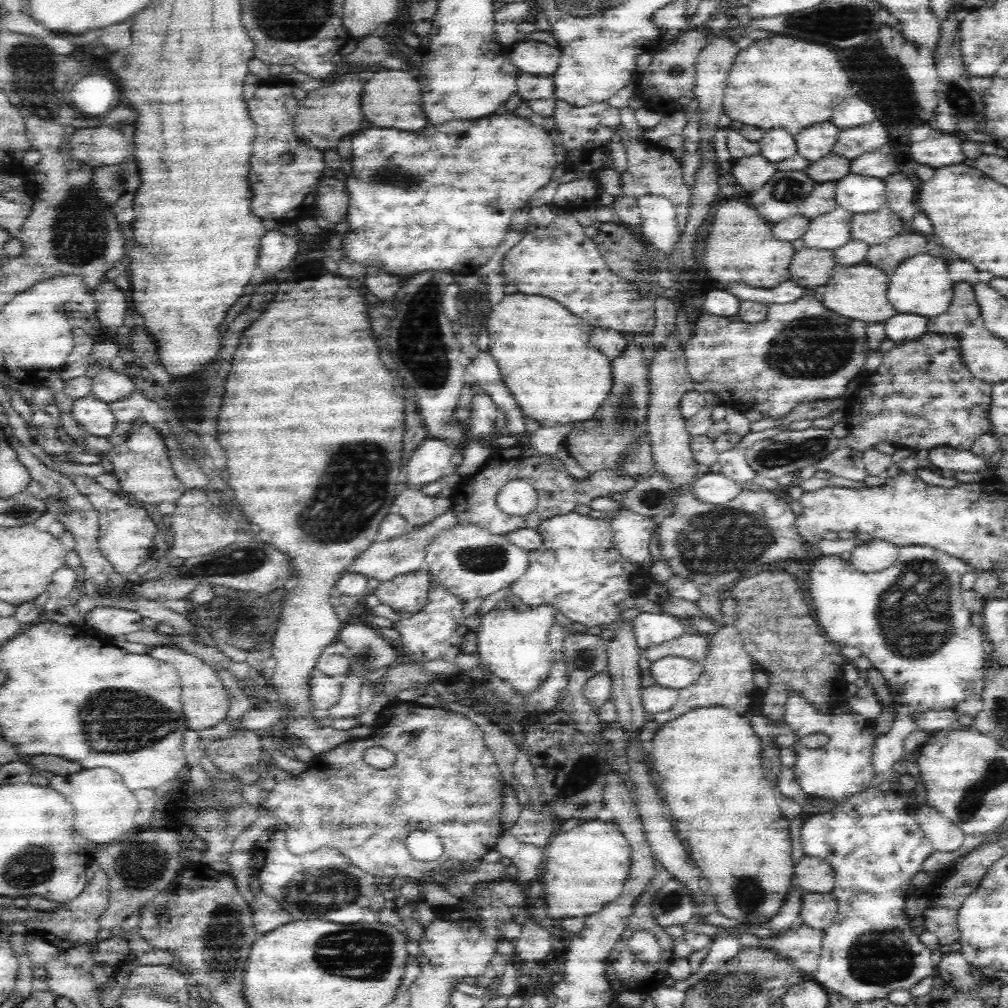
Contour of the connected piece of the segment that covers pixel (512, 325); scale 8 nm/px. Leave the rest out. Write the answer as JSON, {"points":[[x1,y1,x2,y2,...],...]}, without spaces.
{"points":[[520,292,506,294,506,298,492,310,486,329,490,334,488,349,498,362,504,384,516,398,516,404,522,408,524,416,538,421,541,428,557,428,570,422,590,420,610,395,612,360,604,358,604,354,590,346,592,328,558,302]]}

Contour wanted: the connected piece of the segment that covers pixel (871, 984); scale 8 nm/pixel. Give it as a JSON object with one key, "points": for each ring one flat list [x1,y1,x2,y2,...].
{"points":[[885,781,878,786,872,788,868,787,858,794,853,794,839,801,836,806,832,806,832,808,828,808,828,810,824,810,818,814,814,813,806,822,802,823,802,832,800,832,800,836,803,856,827,860,829,865,832,866,835,875,835,884,832,894,836,902,838,902,838,914,836,914,832,926,823,930,821,956,817,970,812,976,828,994,842,994,852,1002,870,1002,872,1000,880,1000,880,998,888,999,888,994,890,994,890,992,896,992,896,990,906,990,906,992,908,992,910,988,914,988,914,986,916,986,918,982,922,982,924,978,932,976,932,950,928,950,928,948,920,942,920,936,914,934,914,932,912,932,912,926,908,924,908,922,910,922,908,916,904,916,904,898,906,898,906,890,911,886,912,878,922,870,924,860,928,858,929,854,935,851,934,847,932,847,932,843,928,840,928,837,920,828,919,822,916,820,916,806,912,794,905,791,900,782]]}

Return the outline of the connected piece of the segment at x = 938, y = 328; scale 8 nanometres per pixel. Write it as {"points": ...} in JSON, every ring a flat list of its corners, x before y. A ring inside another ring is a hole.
{"points":[[966,282,954,286,952,306,928,322,928,330,940,334,959,334,968,326,980,322,980,306,974,296,974,288]]}

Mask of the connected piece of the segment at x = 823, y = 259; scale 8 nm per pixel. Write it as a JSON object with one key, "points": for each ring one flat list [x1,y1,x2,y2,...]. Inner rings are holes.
{"points":[[804,247,795,251,794,260,790,264,790,278,806,288,824,286,834,274,834,252,830,250,814,250]]}

